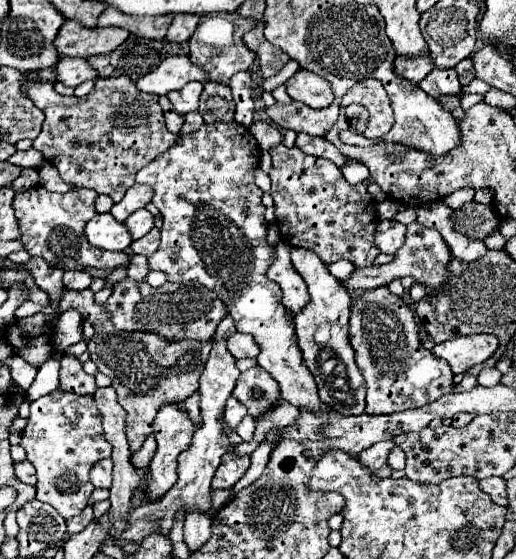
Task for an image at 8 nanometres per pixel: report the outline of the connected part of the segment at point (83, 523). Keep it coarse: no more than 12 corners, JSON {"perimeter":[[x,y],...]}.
{"perimeter":[[92,506],[66,520],[68,532],[78,534],[94,520]]}

